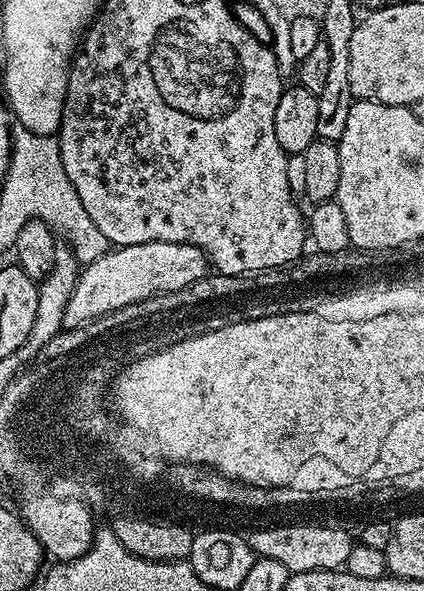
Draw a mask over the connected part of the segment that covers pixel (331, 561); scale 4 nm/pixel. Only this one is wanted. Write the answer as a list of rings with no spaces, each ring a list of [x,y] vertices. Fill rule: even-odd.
[[[277,524],[274,528],[261,528],[258,532],[248,533],[247,539],[254,553],[260,558],[271,558],[282,566],[287,566],[290,574],[295,572],[331,572],[344,569],[347,558],[355,543],[341,528],[329,524]]]

